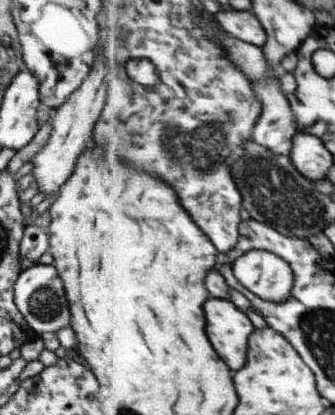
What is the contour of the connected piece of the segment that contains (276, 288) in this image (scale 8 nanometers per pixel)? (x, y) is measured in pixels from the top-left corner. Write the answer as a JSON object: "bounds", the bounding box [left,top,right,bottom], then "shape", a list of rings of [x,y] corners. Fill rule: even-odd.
{"bounds":[232,250,295,302],"shape":[[[250,250],[234,261],[232,271],[245,291],[255,293],[264,301],[283,302],[292,296],[295,282],[292,266],[282,256],[278,256],[272,251]]]}

